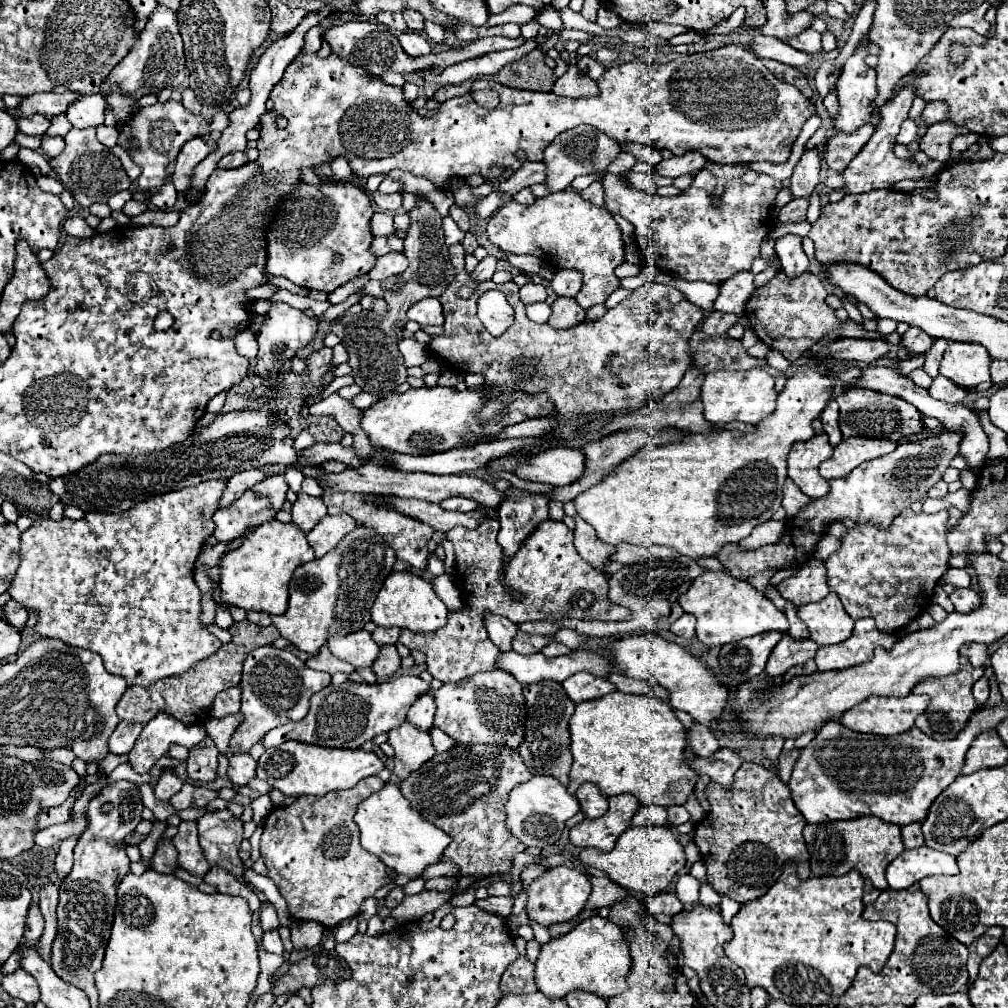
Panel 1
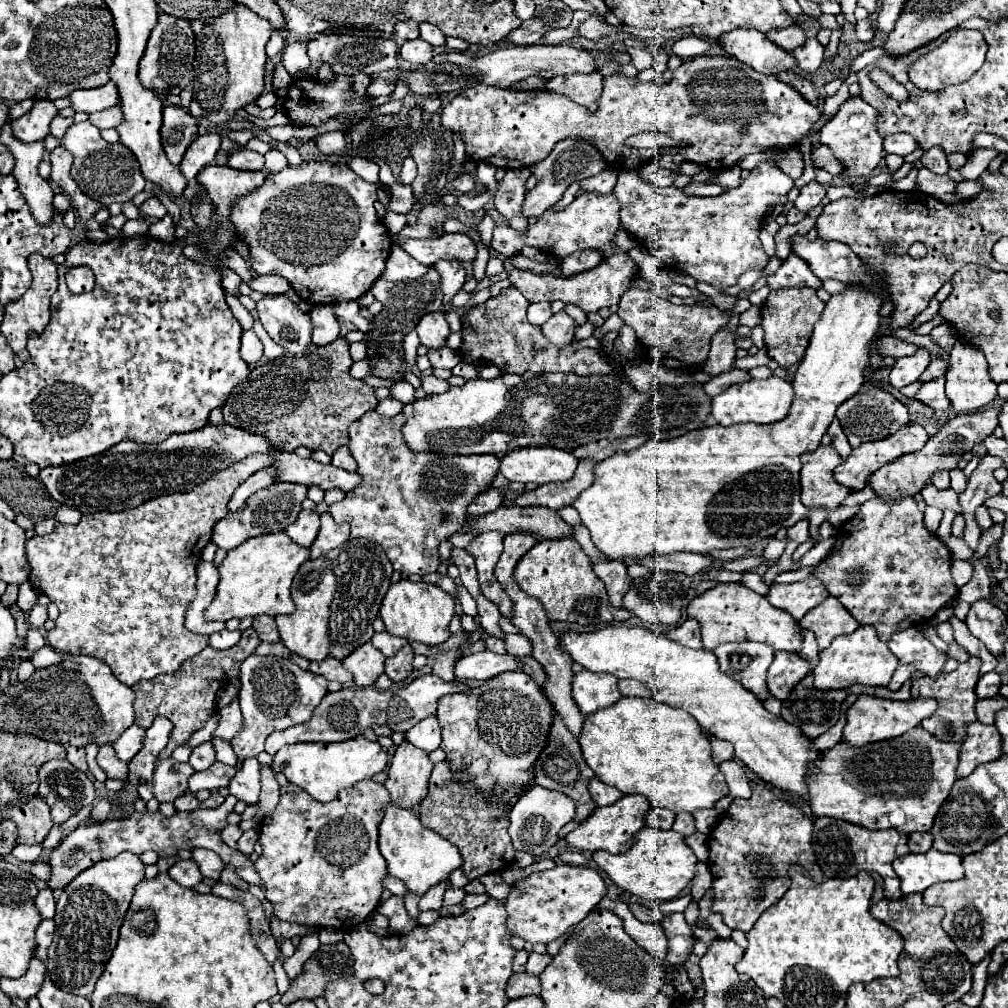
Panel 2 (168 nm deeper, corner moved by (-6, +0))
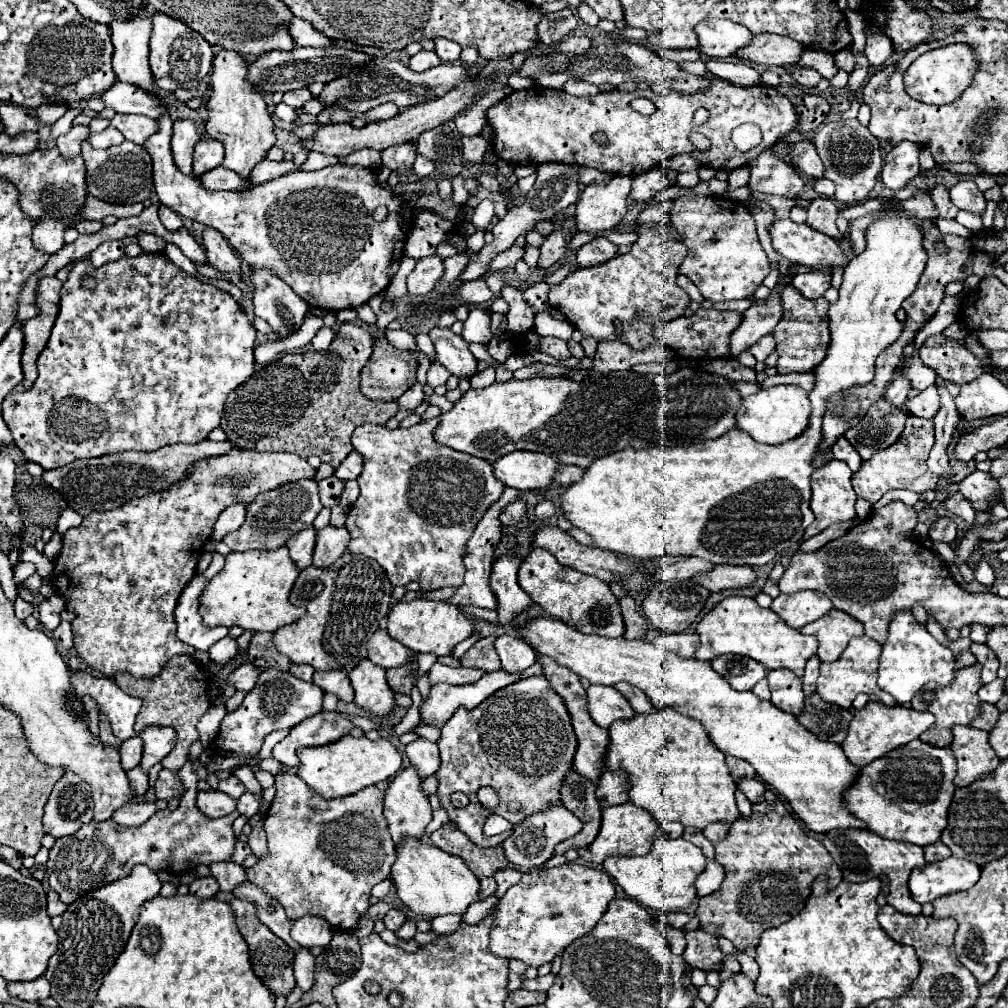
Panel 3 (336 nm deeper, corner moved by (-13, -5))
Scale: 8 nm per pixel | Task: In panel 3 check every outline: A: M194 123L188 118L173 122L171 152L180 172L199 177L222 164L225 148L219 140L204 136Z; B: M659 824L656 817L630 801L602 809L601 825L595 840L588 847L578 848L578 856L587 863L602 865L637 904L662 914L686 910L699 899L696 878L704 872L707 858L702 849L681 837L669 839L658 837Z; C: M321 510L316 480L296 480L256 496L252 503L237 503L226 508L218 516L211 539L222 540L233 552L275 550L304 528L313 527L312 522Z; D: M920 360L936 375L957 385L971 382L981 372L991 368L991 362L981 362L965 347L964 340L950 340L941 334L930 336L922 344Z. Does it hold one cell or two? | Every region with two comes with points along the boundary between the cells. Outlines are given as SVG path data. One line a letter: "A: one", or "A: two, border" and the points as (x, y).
A: two, border (204, 136), (193, 147), (193, 173)
B: two, border (658, 837), (643, 855), (609, 855), (601, 864)
C: two, border (248, 503), (244, 521), (238, 527), (228, 532), (222, 539)
D: one

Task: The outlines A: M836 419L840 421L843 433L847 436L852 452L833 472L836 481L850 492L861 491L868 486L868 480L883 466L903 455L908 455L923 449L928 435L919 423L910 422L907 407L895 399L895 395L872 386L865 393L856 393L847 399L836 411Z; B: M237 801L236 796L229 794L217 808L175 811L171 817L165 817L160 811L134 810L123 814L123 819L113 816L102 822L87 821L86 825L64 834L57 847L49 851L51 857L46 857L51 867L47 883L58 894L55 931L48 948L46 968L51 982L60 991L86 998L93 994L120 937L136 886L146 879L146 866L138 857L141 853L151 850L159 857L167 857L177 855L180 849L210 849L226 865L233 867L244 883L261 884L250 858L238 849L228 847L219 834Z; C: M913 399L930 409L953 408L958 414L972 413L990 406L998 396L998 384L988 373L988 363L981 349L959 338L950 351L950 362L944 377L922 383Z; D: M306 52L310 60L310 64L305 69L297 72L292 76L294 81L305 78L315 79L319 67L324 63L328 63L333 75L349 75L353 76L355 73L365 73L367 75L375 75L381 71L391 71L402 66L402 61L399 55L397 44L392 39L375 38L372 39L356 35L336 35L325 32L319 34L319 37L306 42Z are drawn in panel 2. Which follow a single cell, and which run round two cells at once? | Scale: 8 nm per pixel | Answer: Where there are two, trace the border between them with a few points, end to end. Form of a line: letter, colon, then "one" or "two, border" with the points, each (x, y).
A: two, border (909, 422), (884, 438), (863, 442), (852, 448)
B: two, border (138, 855), (124, 851), (113, 858), (95, 862), (83, 870), (58, 894)
C: two, border (944, 377), (945, 393), (950, 407)
D: one

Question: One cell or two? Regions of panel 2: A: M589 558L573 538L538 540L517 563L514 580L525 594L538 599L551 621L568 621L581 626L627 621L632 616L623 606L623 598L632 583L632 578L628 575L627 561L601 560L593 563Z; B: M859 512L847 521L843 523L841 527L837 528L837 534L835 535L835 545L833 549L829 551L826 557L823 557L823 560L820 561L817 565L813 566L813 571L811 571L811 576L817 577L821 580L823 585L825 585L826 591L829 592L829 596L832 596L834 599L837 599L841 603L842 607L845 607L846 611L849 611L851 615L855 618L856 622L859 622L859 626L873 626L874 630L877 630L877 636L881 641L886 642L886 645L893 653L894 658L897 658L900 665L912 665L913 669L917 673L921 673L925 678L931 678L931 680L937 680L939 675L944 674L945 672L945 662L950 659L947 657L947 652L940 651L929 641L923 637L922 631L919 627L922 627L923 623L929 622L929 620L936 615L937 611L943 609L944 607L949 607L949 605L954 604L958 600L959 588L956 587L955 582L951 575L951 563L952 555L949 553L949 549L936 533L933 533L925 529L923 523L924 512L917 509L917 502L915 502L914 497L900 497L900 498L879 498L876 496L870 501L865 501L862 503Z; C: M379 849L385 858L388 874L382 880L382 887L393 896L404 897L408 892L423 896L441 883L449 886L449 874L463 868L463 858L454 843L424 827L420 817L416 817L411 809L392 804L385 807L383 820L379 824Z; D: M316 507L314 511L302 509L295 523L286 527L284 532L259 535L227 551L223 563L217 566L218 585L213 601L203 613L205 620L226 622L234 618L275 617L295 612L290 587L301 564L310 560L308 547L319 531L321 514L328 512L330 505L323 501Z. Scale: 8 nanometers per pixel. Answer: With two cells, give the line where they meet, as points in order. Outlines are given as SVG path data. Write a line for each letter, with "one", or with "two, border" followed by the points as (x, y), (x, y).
A: two, border (592, 562), (593, 573), (604, 584), (608, 600), (614, 606), (623, 608)
B: two, border (918, 628), (916, 626), (909, 626), (895, 630), (886, 642)
C: two, border (388, 875), (390, 874), (397, 878), (408, 891)
D: two, border (284, 531), (298, 545), (307, 548)

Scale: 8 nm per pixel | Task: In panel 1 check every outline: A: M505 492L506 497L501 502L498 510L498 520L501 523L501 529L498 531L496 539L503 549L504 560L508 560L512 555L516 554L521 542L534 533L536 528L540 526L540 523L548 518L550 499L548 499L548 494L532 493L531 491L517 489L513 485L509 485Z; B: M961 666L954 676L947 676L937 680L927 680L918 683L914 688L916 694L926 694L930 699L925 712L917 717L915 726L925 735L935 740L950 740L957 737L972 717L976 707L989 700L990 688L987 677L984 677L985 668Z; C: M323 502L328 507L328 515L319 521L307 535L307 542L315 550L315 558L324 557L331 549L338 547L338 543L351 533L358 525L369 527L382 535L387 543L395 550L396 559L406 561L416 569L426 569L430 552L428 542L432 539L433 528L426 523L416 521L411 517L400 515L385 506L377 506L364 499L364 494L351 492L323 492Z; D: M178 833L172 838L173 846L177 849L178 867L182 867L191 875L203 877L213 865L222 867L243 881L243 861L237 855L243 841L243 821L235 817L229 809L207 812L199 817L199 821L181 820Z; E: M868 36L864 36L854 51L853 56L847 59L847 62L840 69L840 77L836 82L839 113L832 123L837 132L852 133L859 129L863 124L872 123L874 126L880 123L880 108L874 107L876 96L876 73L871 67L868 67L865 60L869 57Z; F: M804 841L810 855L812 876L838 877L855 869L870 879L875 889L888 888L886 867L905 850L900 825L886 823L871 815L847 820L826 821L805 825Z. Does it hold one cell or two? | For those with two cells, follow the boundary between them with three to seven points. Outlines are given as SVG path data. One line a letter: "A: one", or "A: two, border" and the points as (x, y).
A: one
B: two, border (983, 677), (981, 676), (971, 688), (972, 696), (978, 706)
C: two, border (328, 514), (347, 513), (358, 523)
D: two, border (196, 822), (199, 846), (206, 860), (212, 865)
E: one
F: one

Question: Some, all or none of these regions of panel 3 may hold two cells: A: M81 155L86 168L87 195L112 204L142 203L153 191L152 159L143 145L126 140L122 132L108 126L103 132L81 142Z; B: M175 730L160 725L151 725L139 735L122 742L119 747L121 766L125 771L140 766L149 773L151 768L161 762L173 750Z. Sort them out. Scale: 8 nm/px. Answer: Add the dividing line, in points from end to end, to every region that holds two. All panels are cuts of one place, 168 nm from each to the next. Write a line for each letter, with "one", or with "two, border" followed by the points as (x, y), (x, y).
A: two, border (91, 137), (91, 145), (99, 148), (114, 146), (125, 140)
B: two, border (139, 735), (143, 741), (139, 765)

